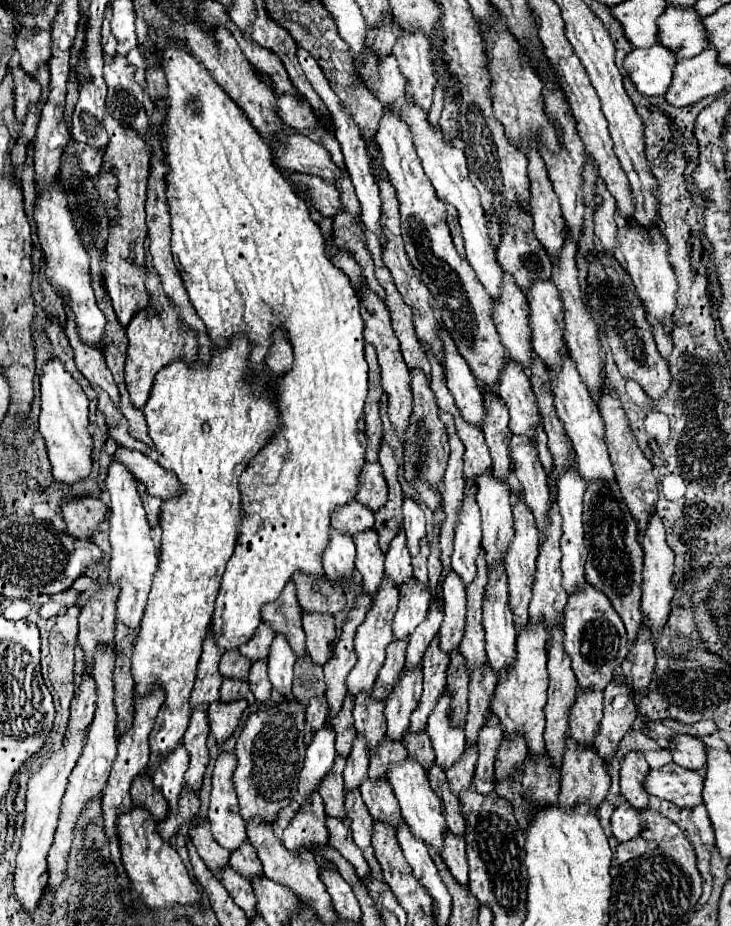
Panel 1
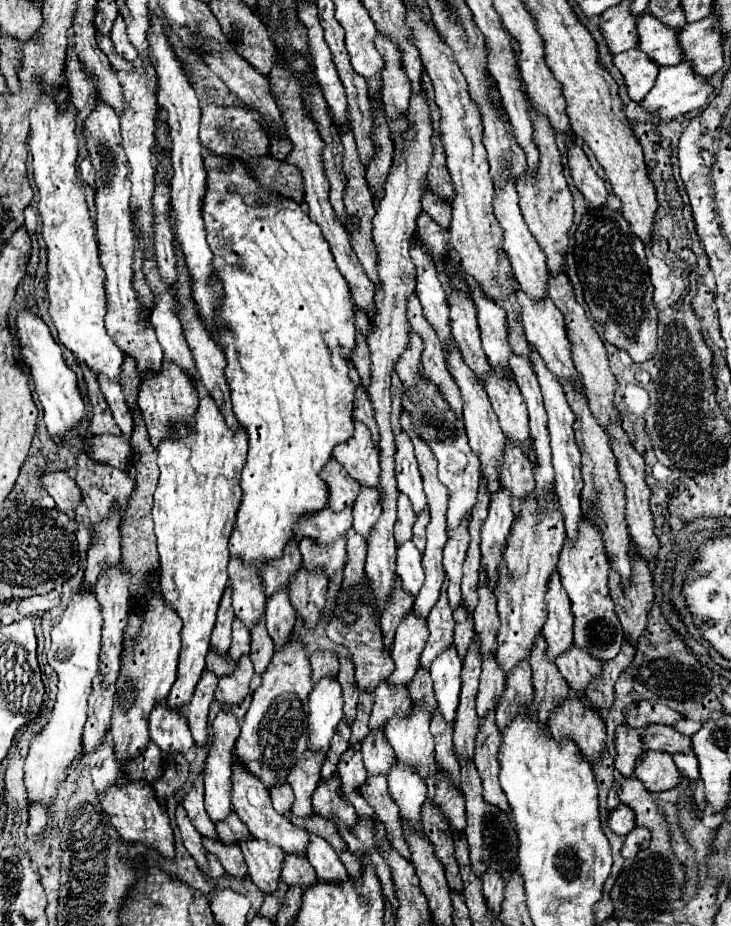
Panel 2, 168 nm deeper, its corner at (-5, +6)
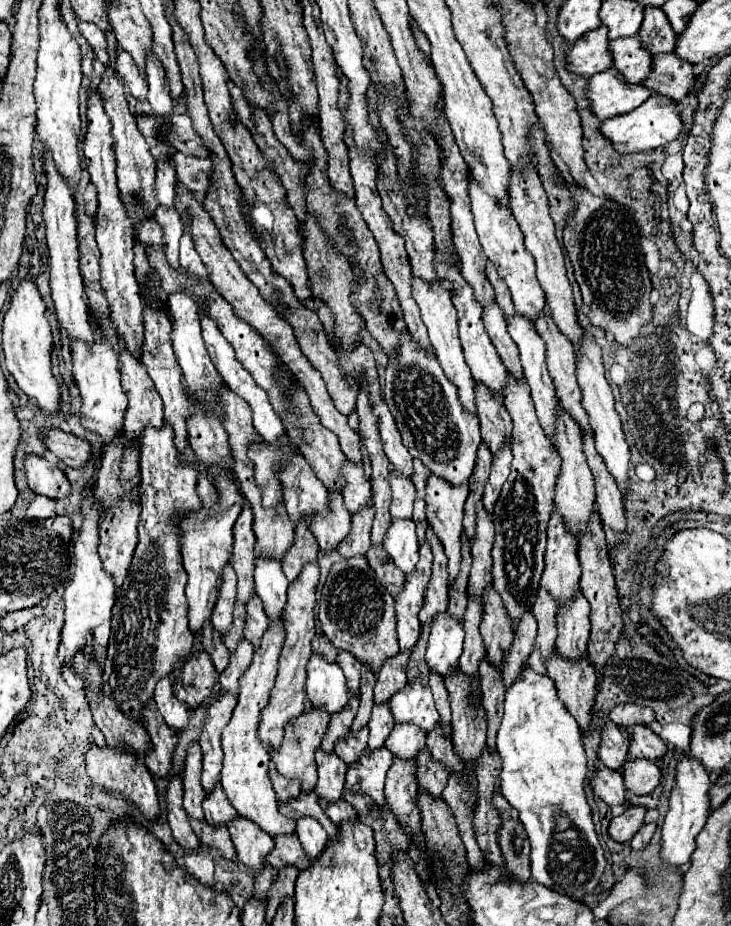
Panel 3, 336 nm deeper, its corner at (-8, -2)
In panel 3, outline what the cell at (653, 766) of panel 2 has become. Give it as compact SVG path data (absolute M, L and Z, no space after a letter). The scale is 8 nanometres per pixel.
M628 759L622 767L626 789L634 795L650 795L662 781L662 771L652 761Z

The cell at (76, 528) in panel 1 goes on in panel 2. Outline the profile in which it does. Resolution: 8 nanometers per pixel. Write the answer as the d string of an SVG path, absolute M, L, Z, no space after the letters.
M45 471L41 475L41 487L55 499L57 509L63 513L71 513L81 503L77 483L63 471Z

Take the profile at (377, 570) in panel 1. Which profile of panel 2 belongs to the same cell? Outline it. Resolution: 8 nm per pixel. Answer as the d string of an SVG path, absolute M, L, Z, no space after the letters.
M361 485L361 491L359 491L355 505L353 505L353 527L355 527L355 531L367 539L369 531L377 523L379 515L381 515L379 491L375 487Z

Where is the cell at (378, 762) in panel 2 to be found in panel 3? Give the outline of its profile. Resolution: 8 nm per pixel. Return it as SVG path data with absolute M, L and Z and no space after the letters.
M374 705L372 717L368 721L368 729L370 729L368 749L376 751L376 749L384 747L390 731L394 729L394 719L392 719L392 713L390 713L388 705Z

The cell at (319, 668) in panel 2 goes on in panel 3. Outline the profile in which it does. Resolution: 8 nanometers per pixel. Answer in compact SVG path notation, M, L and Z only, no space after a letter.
M318 633L312 639L312 653L322 655L326 661L336 661L336 657L338 657L338 649L322 633Z

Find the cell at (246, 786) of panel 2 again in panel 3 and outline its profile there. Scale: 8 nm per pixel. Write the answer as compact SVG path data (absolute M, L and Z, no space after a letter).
M282 621L270 623L268 631L262 637L260 647L254 653L250 669L242 675L240 681L240 693L238 693L238 705L232 713L230 725L226 725L222 733L222 749L224 749L224 767L222 767L222 787L226 791L226 797L230 799L232 807L238 811L240 817L246 817L254 821L264 833L268 835L296 835L296 821L284 817L278 811L278 801L268 777L268 763L270 753L264 749L264 745L258 741L258 717L264 709L270 689L274 687L276 669L278 669L278 655L282 649L284 633L282 633Z

